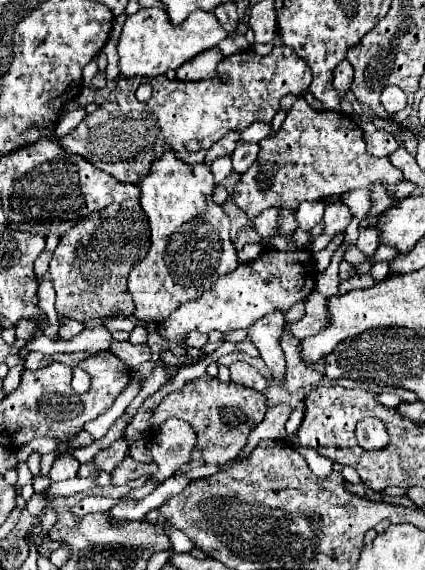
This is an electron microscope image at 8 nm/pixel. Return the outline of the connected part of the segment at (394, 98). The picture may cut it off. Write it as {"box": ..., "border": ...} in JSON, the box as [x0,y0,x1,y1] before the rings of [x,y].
{"box":[379,86,407,114],"border":[[[385,86],[379,100],[381,100],[381,106],[383,106],[389,114],[393,114],[393,112],[399,112],[399,110],[405,108],[405,104],[407,104],[407,94],[405,94],[401,88],[397,88],[397,86]]]}

